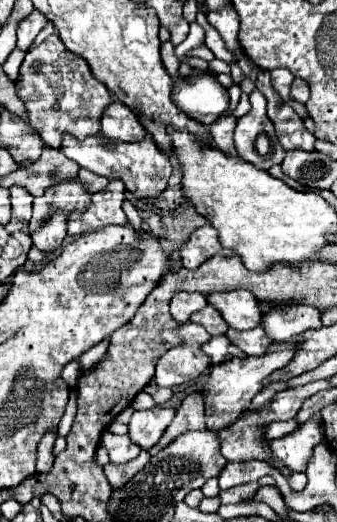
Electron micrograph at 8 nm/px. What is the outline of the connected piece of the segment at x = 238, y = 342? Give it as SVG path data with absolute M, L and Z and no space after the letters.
M257 326L253 330L245 330L245 332L239 332L239 330L233 330L229 328L227 330L227 338L237 346L241 348L247 356L261 356L263 352L267 352L267 348L275 342L273 338L269 338L263 330L263 326Z

